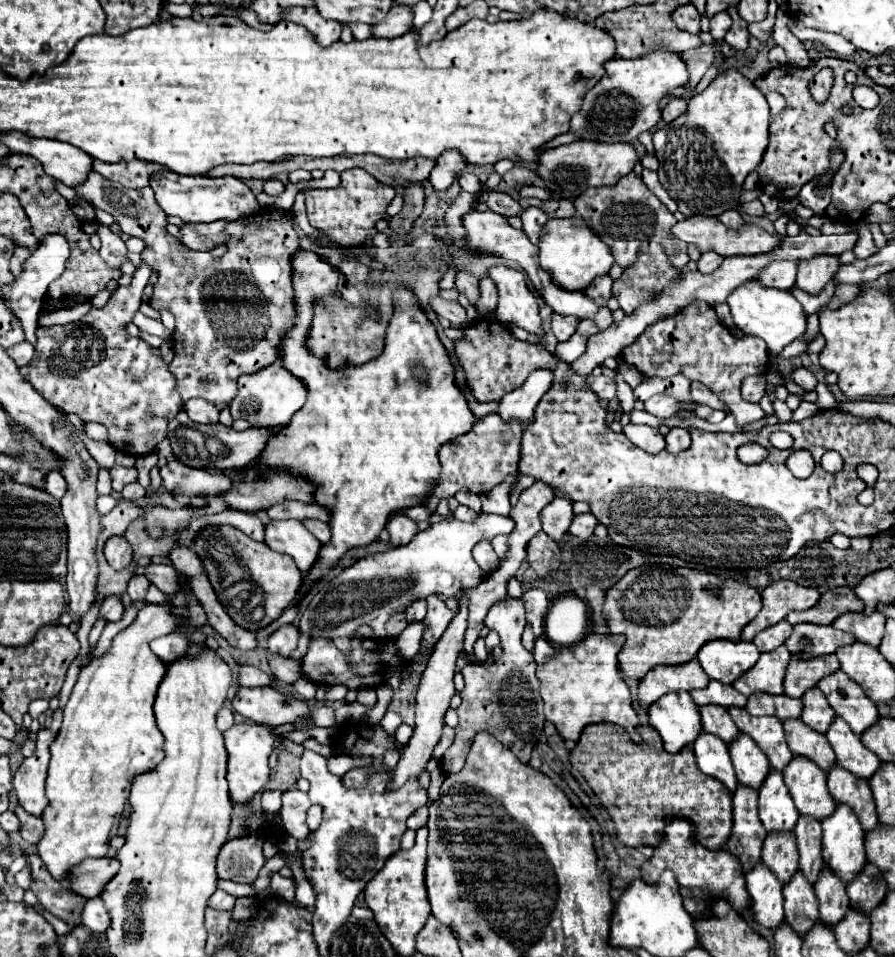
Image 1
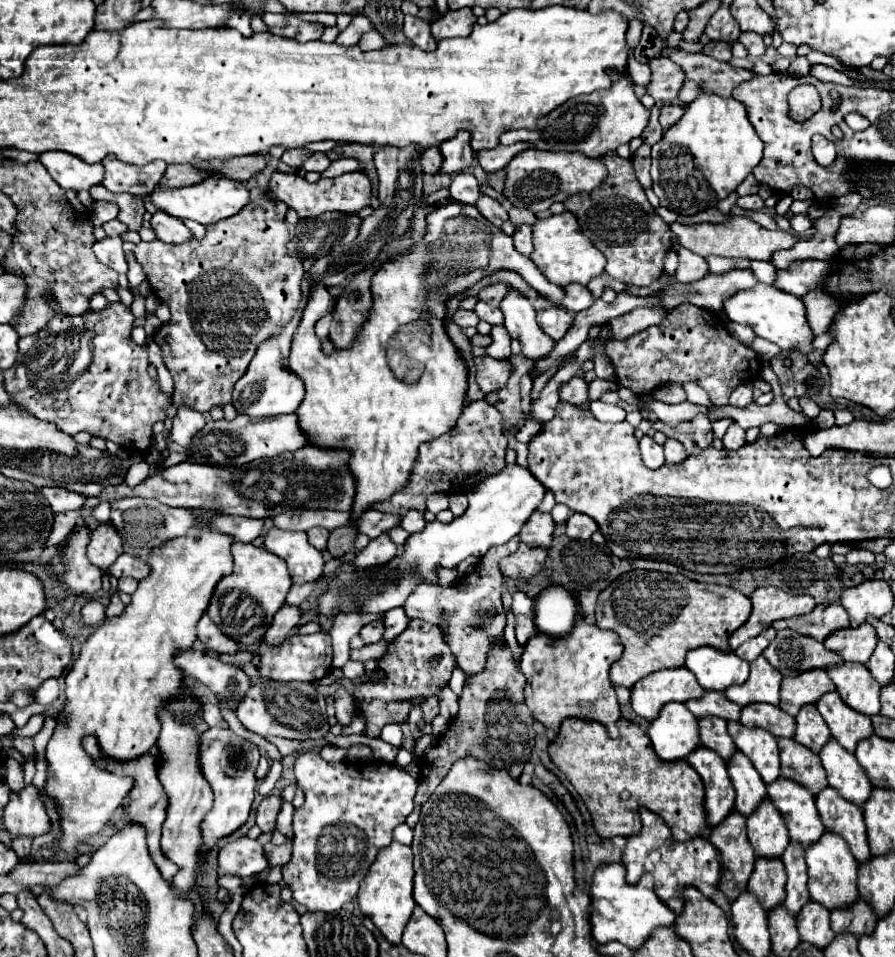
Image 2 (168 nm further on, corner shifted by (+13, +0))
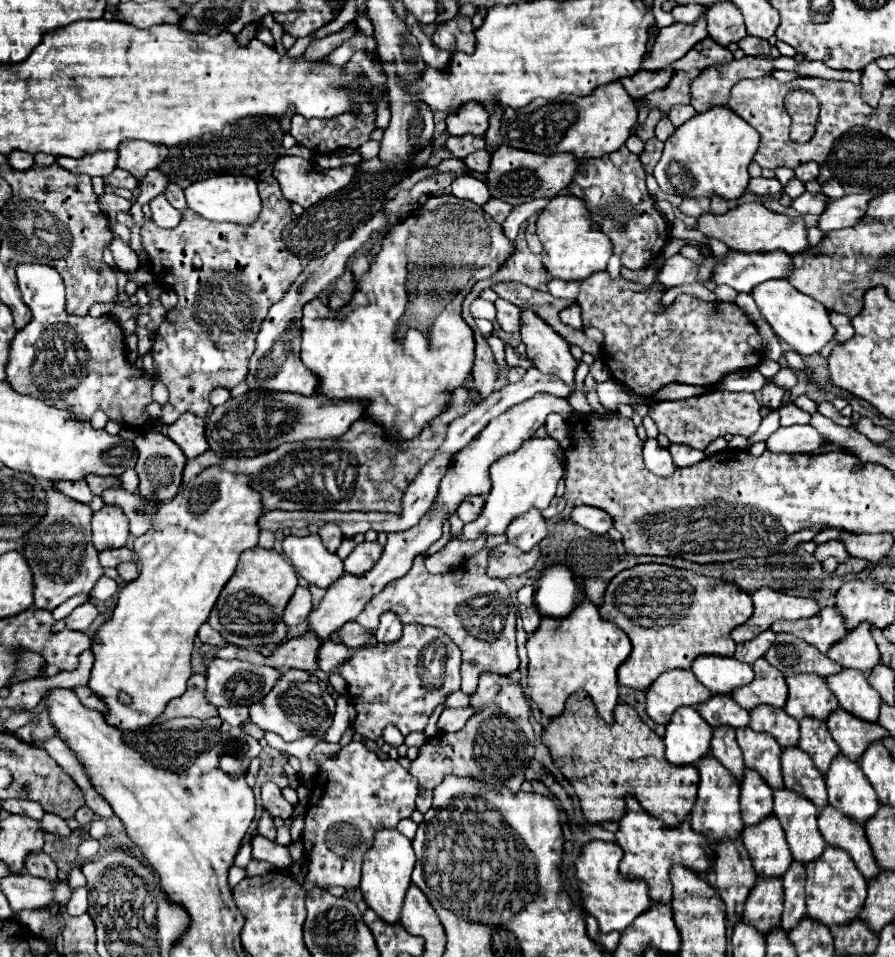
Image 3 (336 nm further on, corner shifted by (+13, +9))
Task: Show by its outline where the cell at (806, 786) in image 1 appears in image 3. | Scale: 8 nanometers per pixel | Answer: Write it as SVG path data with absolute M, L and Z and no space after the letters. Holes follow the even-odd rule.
M774 790L774 816L786 832L792 860L808 864L822 856L826 842L816 826L816 806L796 792Z

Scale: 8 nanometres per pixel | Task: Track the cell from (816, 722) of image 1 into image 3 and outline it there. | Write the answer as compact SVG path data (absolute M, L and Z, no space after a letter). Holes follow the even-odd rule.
M804 718L800 722L800 750L806 750L806 754L812 758L814 766L826 776L832 760L838 756L838 746L834 738L830 736L826 722L814 720L814 718Z

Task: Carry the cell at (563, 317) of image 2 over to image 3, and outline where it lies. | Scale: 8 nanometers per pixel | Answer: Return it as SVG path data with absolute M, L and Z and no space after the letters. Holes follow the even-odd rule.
M570 304L568 308L564 308L560 312L560 318L564 324L572 326L572 328L582 328L582 318L580 318L580 308L578 304Z

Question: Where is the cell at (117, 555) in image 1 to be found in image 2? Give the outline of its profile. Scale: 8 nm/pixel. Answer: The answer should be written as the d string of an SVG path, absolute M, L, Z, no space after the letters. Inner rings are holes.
M98 525L88 543L88 559L100 569L108 569L120 555L122 537L118 537L112 525Z

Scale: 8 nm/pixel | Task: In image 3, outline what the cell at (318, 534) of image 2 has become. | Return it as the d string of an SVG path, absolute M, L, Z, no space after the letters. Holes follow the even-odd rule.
M324 524L324 526L318 530L318 534L320 534L324 546L326 546L332 554L340 548L340 542L344 540L344 536L342 536L342 532L340 532L340 528L338 528L336 524Z

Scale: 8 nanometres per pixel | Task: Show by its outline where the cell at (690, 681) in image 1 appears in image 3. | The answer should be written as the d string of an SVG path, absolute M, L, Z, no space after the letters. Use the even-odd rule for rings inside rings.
M670 670L658 676L658 680L648 688L648 716L666 726L674 710L682 706L698 706L706 702L712 694L702 688L690 670Z

